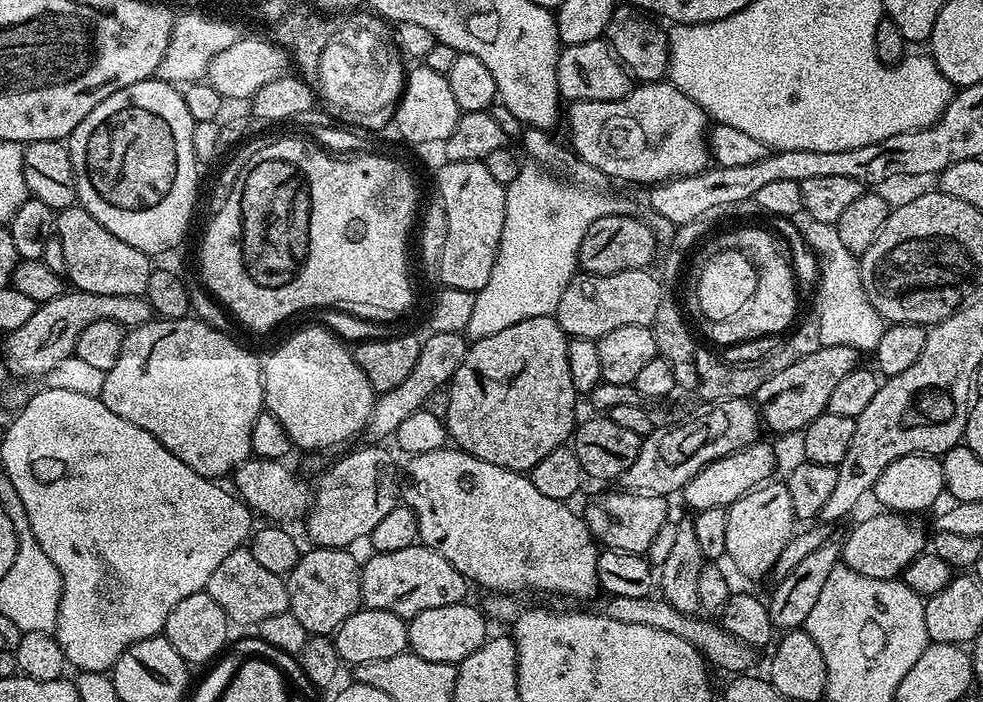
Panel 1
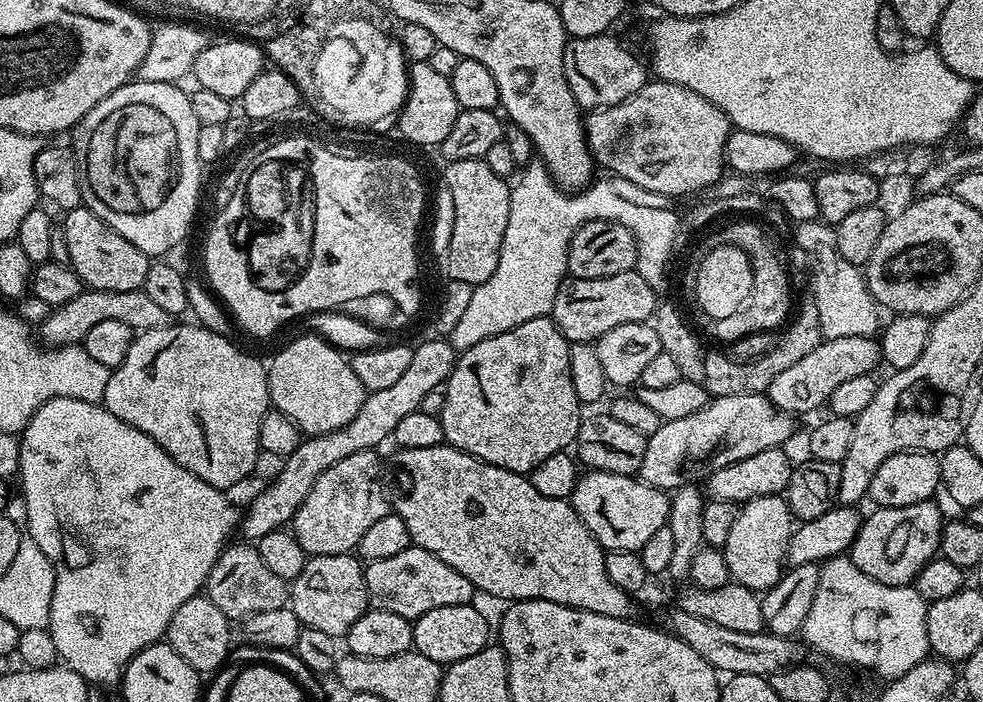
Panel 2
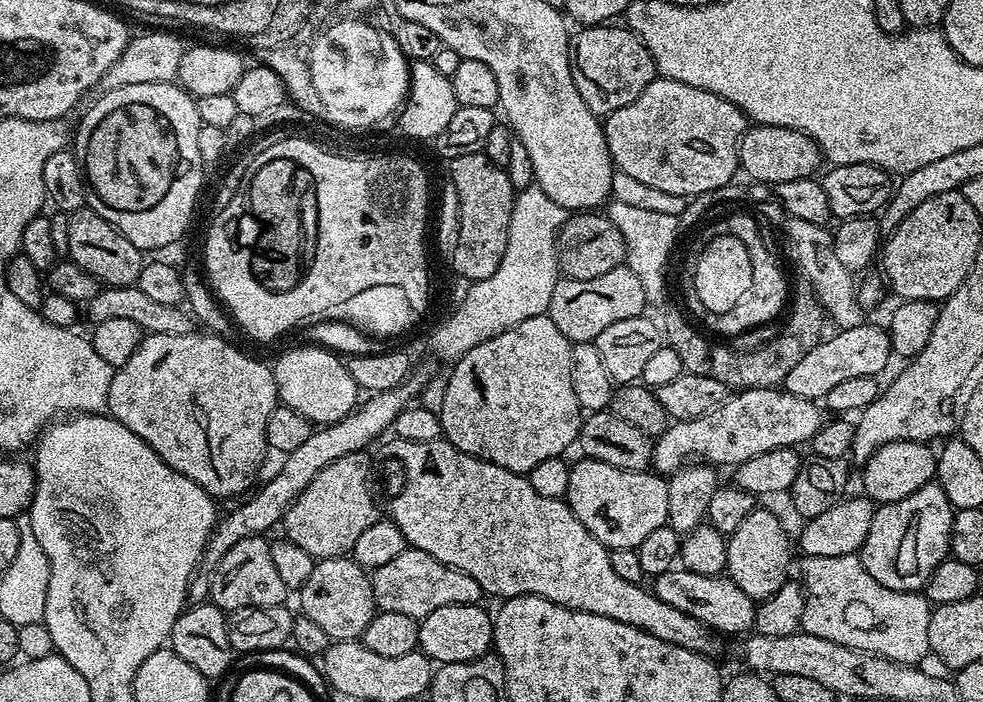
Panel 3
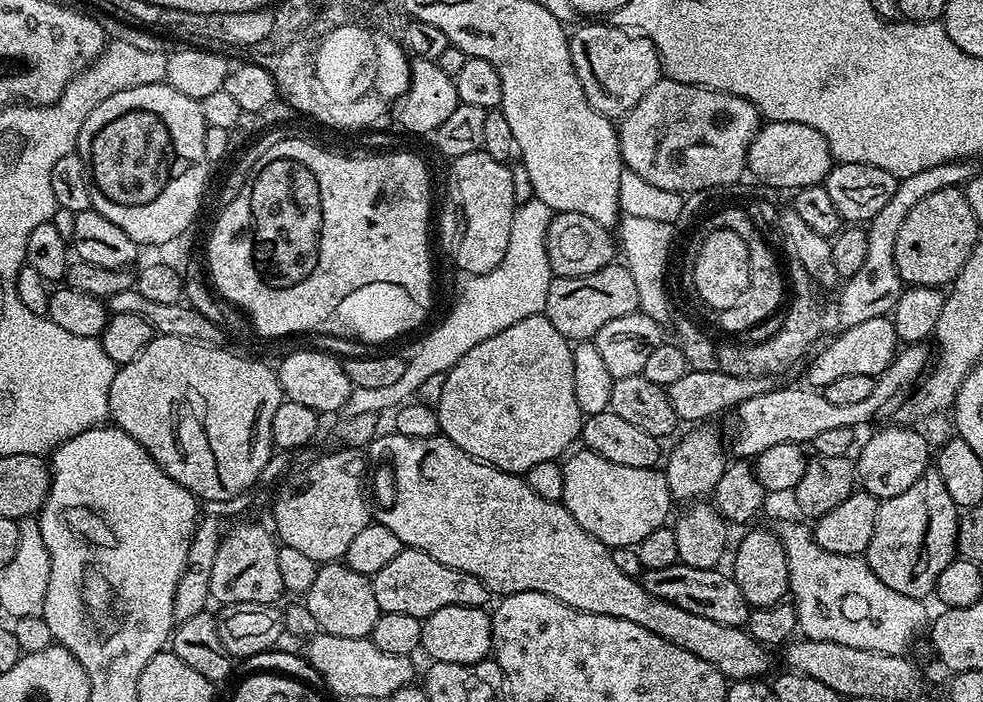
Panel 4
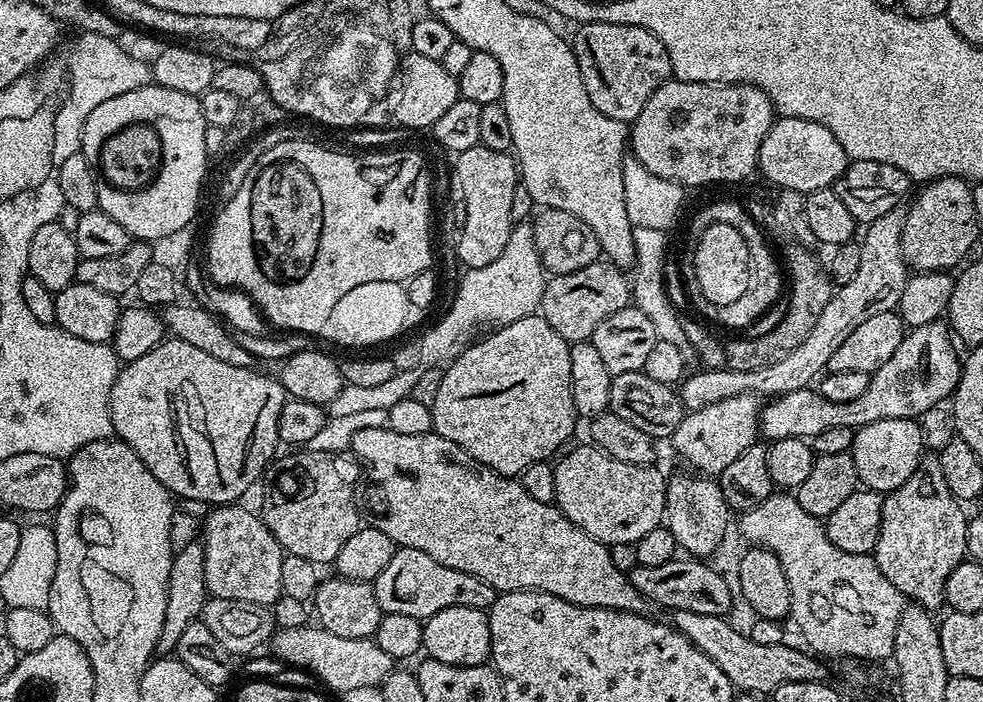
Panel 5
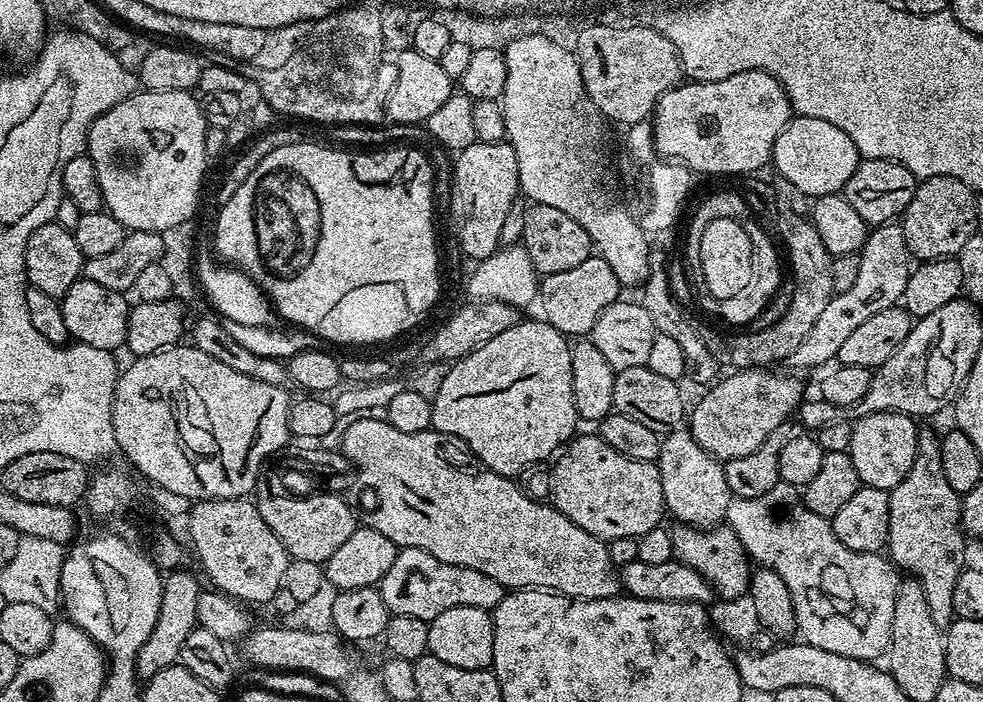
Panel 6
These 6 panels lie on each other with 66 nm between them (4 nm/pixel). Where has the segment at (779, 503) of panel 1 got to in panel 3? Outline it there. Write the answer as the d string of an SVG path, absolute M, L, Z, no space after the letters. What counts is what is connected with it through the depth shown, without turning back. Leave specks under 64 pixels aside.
M757 506L754 511L752 511L750 514L746 514L746 522L742 522L742 526L738 526L738 530L734 530L728 537L728 567L726 569L726 575L728 579L734 581L736 585L741 588L745 594L750 597L751 600L754 601L761 601L765 600L766 598L770 598L773 596L774 593L776 593L783 584L789 583L790 576L788 576L788 567L792 564L792 548L794 552L794 544L792 541L792 544L790 541L788 541L788 532L786 529L784 529L784 524L782 521L779 520L778 517L775 516L774 513L771 512L770 509L764 508L764 506Z

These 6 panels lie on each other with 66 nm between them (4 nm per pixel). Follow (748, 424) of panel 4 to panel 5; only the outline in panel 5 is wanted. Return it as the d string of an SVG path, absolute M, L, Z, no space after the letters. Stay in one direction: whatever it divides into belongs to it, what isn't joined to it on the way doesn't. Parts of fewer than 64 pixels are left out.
M943 319L911 329L905 335L902 346L894 350L894 355L886 362L882 362L882 366L878 366L878 370L869 375L866 390L860 397L854 398L851 402L830 402L830 398L826 398L815 387L809 386L802 390L794 390L785 396L769 399L760 410L759 435L768 442L795 436L810 438L814 434L822 434L826 426L850 426L855 430L870 422L878 422L882 418L906 418L907 420L920 418L923 412L938 407L944 399L945 403L955 393L962 371L962 356L956 353L956 348L958 349L957 341Z

